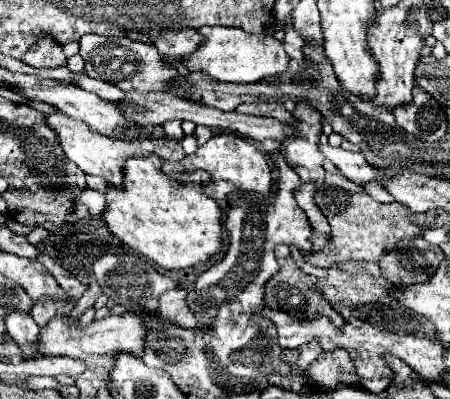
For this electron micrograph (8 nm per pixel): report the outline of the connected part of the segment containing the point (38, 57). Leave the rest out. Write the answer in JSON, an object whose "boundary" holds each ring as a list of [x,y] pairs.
{"boundary":[[[39,34],[37,42],[27,50],[23,62],[33,68],[57,68],[67,64],[63,46],[49,34]]]}

